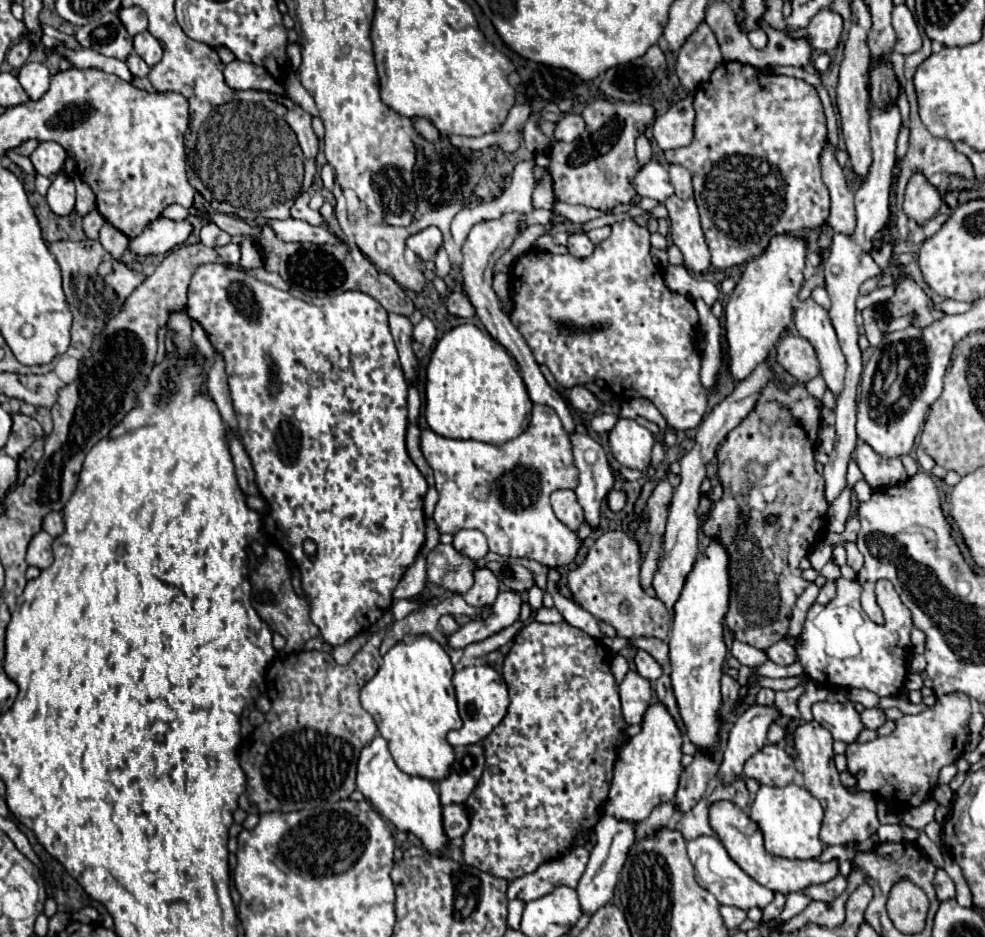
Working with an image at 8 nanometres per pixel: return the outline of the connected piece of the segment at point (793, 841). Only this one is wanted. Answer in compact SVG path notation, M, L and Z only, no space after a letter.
M788 784L784 788L760 786L750 808L750 818L762 830L764 848L768 854L798 860L818 858L822 854L822 842L818 838L818 832L824 818L824 810L820 802L812 798L812 794L808 794L806 788L796 784Z

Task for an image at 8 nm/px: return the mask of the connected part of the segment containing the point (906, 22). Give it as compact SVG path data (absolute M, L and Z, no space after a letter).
M906 4L894 6L892 10L892 28L896 32L896 44L894 50L900 54L912 54L922 48L922 38L916 26L916 20L912 12L906 8Z

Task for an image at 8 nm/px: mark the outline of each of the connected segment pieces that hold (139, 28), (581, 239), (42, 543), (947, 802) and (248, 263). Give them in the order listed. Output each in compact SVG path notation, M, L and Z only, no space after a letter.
M138 6L120 8L120 10L118 10L118 18L120 18L120 22L124 24L124 28L128 30L130 36L147 30L148 19Z
M574 232L568 236L568 250L570 250L570 254L574 254L578 258L586 258L588 254L592 254L594 244L590 242L590 238L586 234Z
M44 530L34 534L34 538L28 544L26 562L28 566L36 566L40 570L52 564L52 536L50 534L46 534Z
M942 784L942 786L938 786L938 788L934 790L932 798L934 798L938 804L942 804L942 806L952 806L952 802L954 802L954 792L952 792L952 788L950 788L948 784Z
M244 238L242 246L242 258L240 258L240 268L250 270L250 268L260 268L262 266L262 258L260 252L256 248L256 242L252 238Z

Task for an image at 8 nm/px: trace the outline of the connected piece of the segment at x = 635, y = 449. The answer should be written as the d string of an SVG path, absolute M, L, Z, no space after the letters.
M618 418L616 426L608 432L608 448L612 456L626 468L644 470L650 466L654 436L636 420Z

